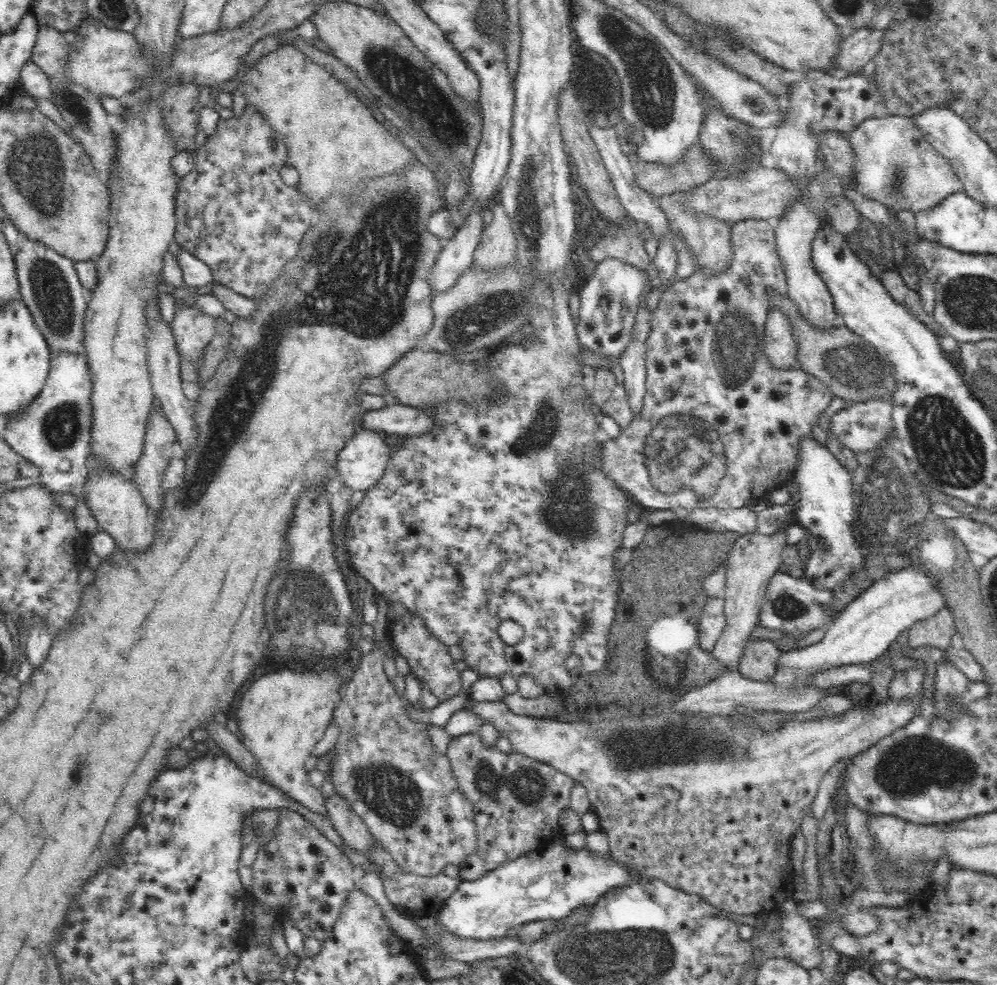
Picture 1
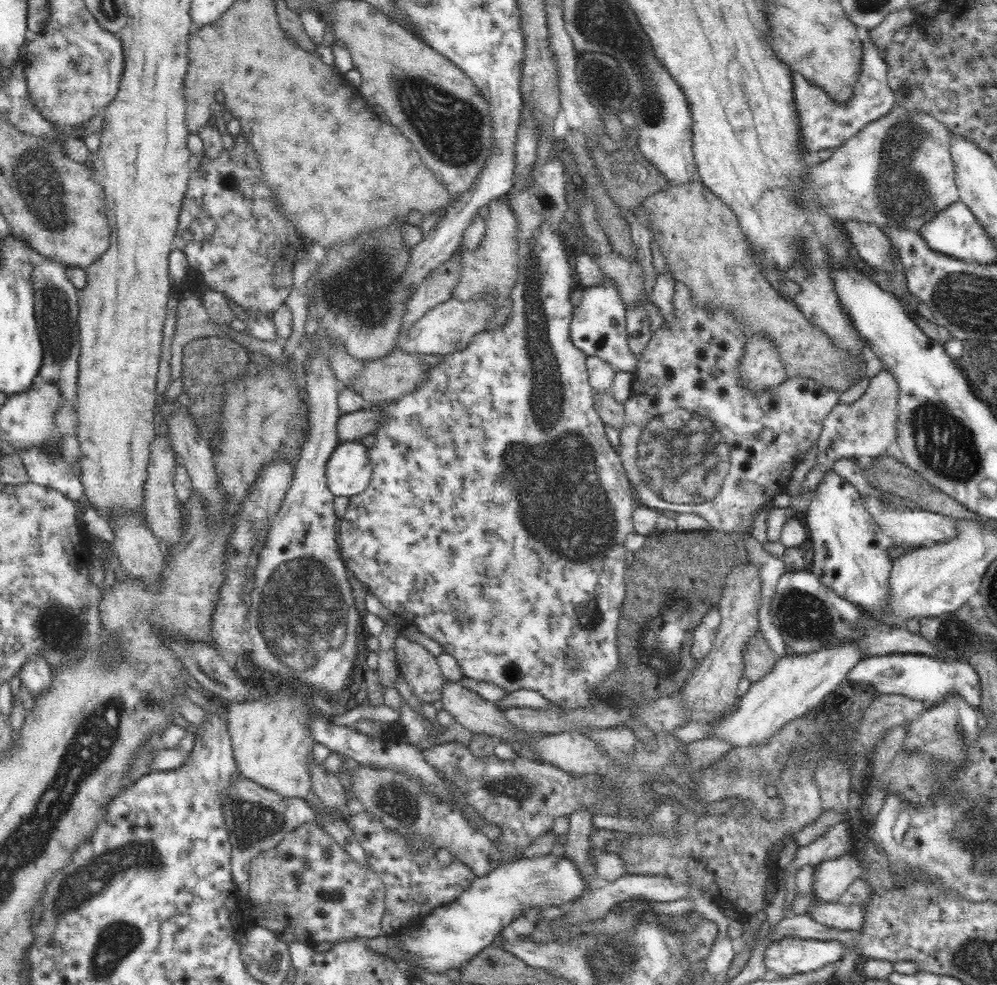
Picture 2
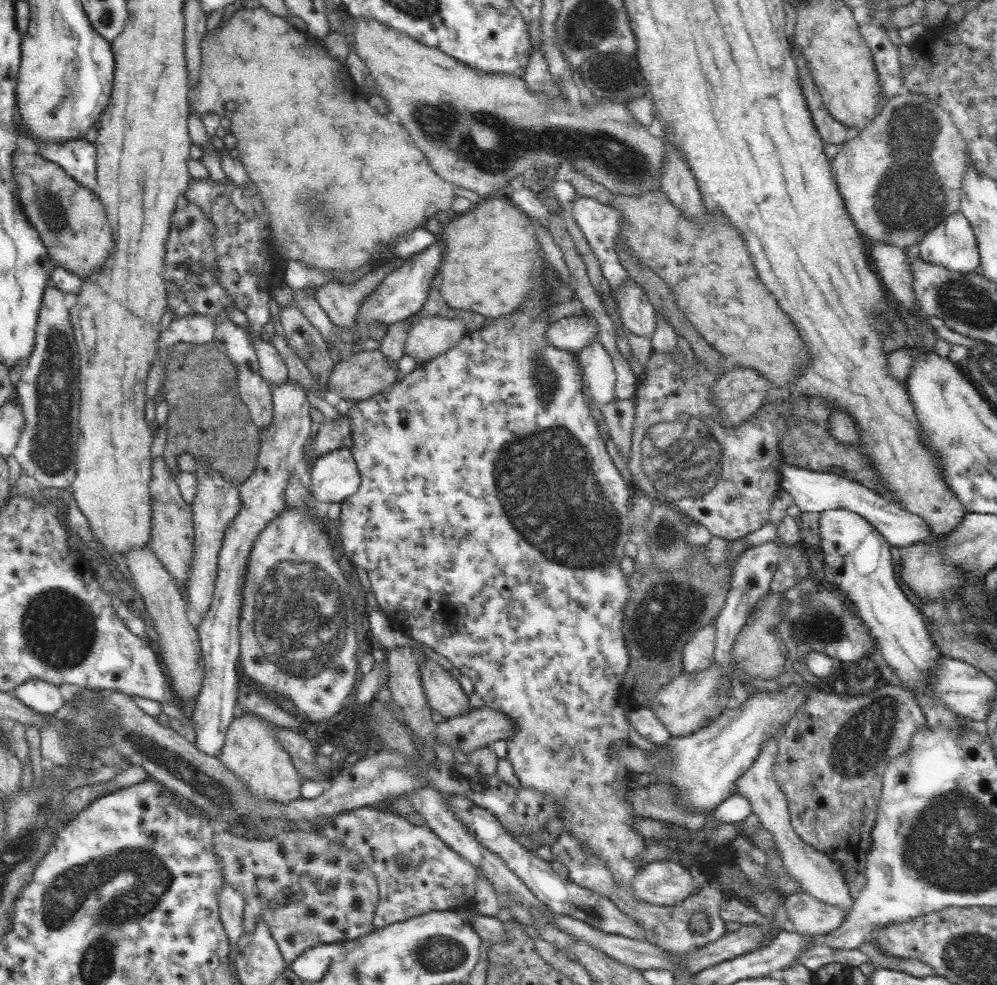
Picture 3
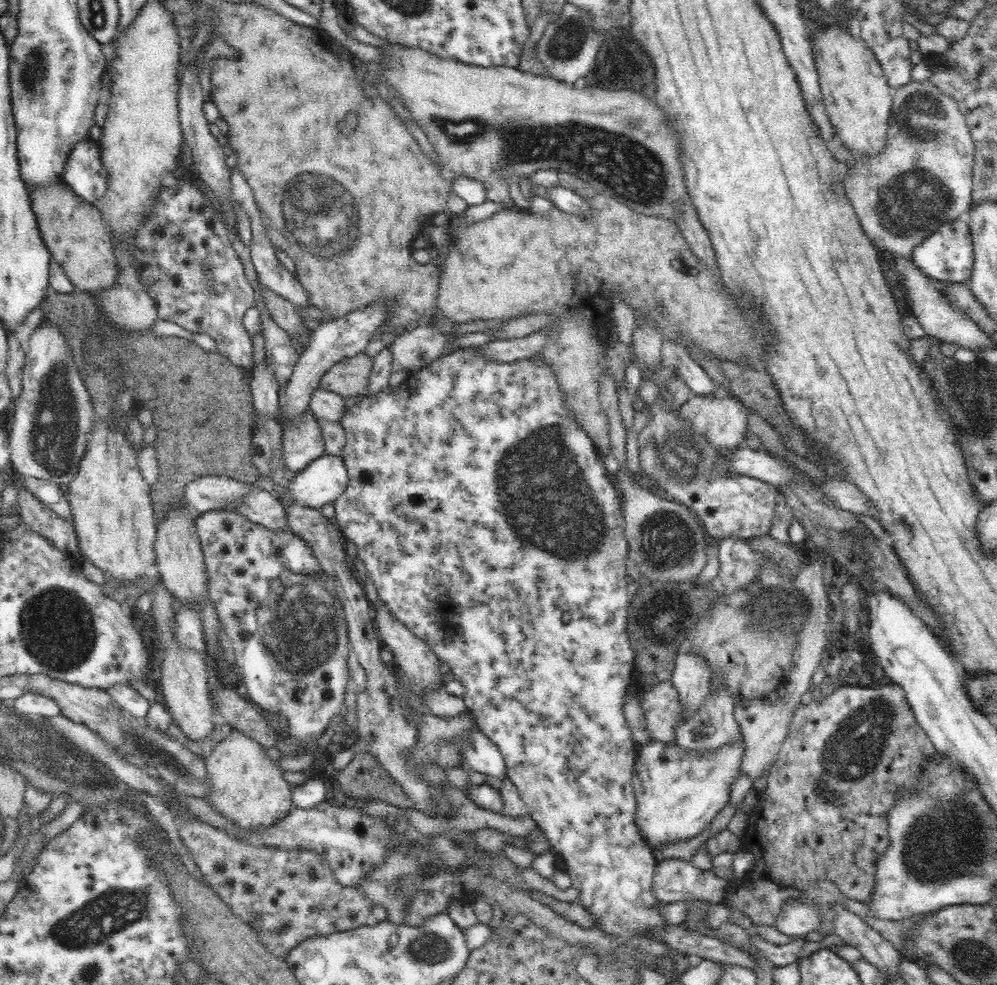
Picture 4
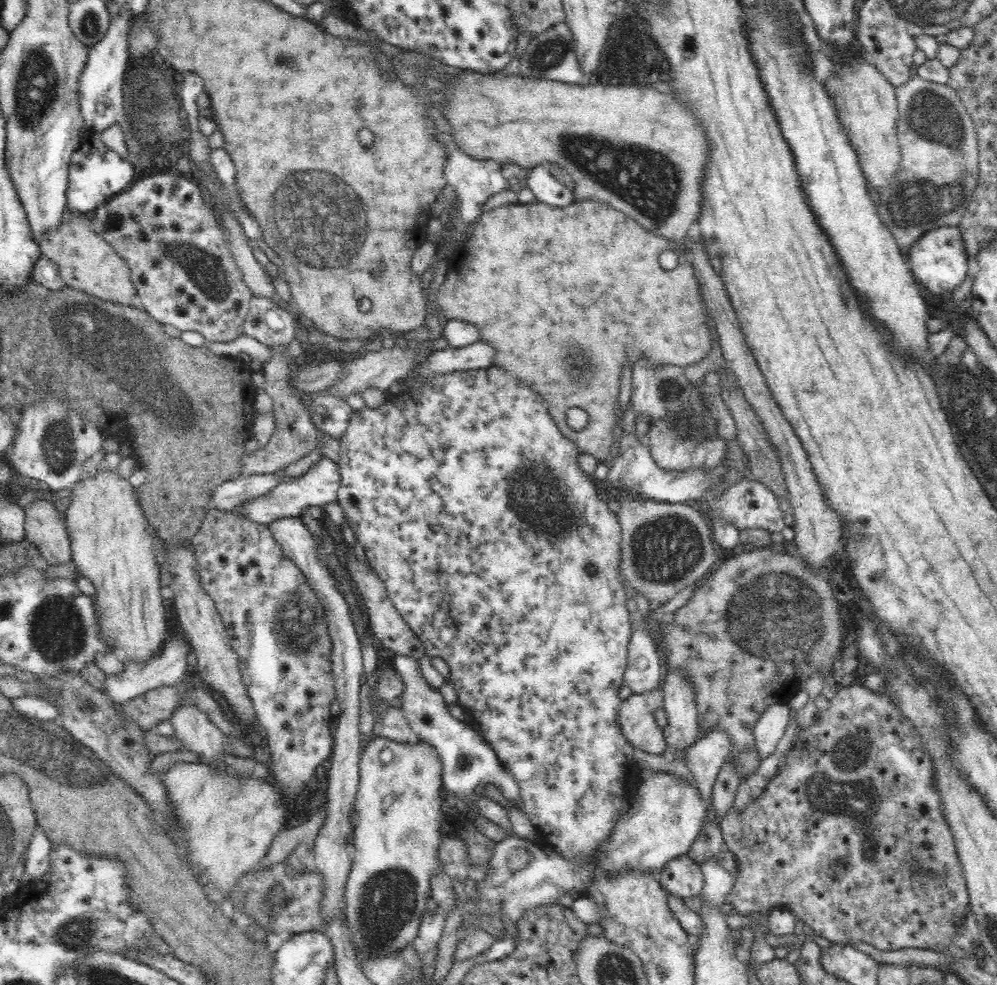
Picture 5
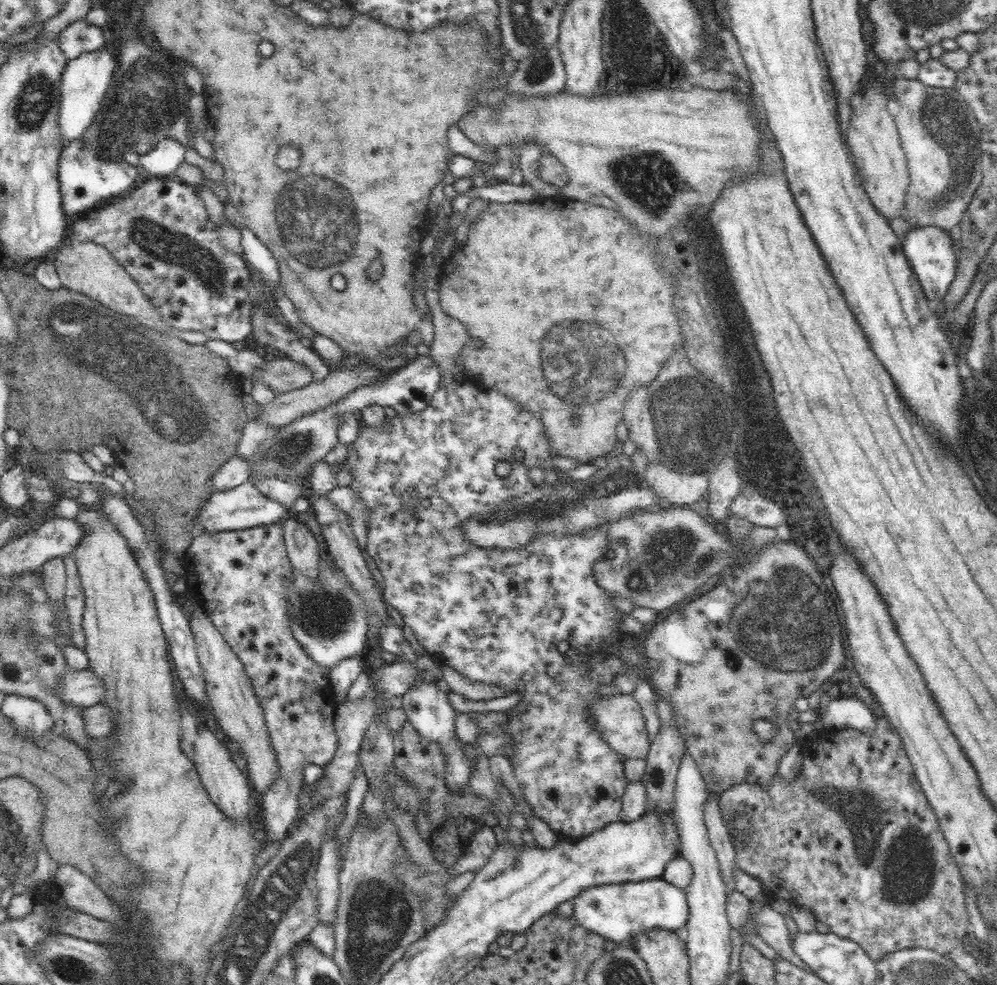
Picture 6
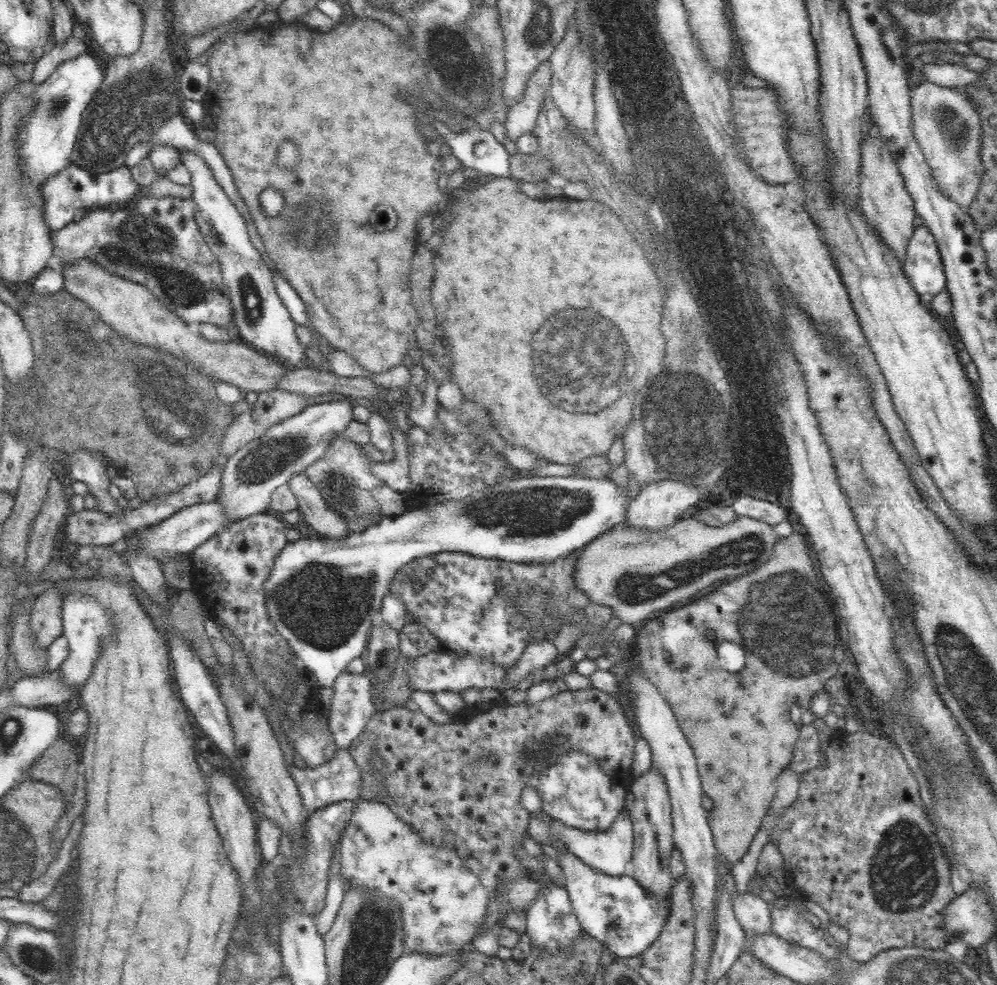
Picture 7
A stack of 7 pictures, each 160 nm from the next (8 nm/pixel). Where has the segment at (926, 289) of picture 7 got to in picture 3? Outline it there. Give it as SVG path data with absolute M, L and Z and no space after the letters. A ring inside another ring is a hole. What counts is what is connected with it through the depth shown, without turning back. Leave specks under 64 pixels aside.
M958 210L929 230L919 242L922 261L950 271L974 272L980 269L980 250L969 220Z

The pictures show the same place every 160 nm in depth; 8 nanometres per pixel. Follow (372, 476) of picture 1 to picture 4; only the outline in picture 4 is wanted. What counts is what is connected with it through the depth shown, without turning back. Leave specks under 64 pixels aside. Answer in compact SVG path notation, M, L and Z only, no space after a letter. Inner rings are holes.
M324 453L291 480L287 498L310 508L333 503L347 487L348 473L341 456Z

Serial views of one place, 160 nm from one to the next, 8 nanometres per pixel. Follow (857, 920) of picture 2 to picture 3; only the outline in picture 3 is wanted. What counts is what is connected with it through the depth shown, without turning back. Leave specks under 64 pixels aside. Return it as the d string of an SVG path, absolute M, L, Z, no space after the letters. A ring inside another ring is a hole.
M804 890L788 895L782 909L787 913L790 929L808 936L836 930L847 915L843 908L823 903Z

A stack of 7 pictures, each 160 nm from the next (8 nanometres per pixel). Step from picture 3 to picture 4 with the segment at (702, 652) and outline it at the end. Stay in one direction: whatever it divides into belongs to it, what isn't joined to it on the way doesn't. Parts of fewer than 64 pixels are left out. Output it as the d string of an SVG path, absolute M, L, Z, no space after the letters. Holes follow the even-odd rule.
M680 646L677 650L676 666L671 682L678 691L681 705L688 719L706 700L711 688L712 669L704 657Z

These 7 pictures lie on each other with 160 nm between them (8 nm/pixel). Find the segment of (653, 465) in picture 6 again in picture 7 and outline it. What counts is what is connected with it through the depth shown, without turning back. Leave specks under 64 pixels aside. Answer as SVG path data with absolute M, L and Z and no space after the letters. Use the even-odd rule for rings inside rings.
M662 479L662 482L648 482L641 485L640 493L627 506L625 522L634 528L662 532L674 526L678 520L693 512L702 504L702 494L697 486L677 479Z

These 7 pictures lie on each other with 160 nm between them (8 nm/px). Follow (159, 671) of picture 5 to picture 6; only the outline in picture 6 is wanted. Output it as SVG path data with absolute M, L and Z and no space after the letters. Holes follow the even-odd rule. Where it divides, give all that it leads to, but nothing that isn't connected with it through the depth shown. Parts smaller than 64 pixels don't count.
M69 669L59 680L57 690L62 700L85 709L103 702L106 685L91 669L80 672Z

